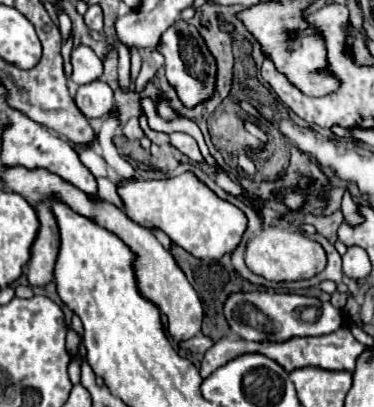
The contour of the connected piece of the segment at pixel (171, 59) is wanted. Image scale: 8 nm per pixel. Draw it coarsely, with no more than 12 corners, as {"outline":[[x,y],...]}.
{"outline":[[177,19],[159,39],[165,77],[187,109],[215,93],[217,63]]}

